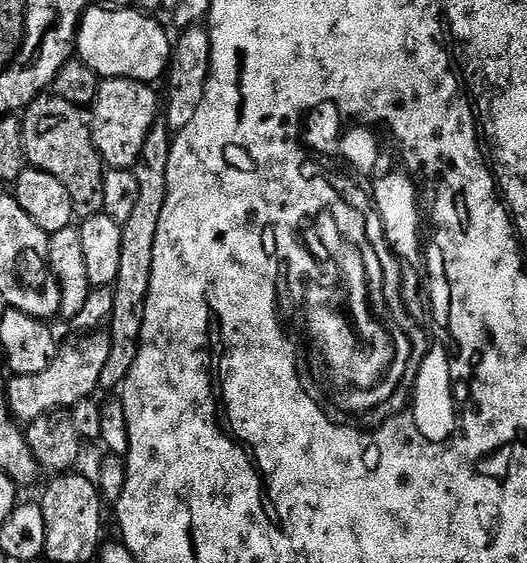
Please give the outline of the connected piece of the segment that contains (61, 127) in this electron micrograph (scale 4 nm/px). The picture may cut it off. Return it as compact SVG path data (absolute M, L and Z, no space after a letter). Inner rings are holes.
M44 94L38 96L22 113L21 123L23 125L23 154L26 163L45 174L53 174L53 178L57 178L57 182L61 182L61 186L69 190L71 205L75 207L80 217L100 215L103 212L102 186L105 165L99 157L98 150L95 149L95 139L91 136L91 125L84 109L65 102L54 94Z

